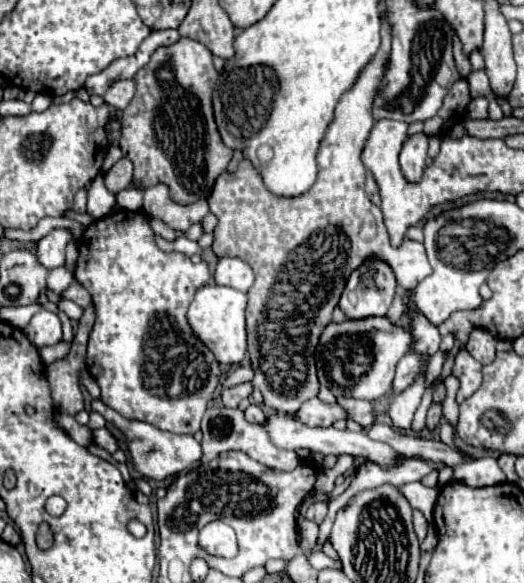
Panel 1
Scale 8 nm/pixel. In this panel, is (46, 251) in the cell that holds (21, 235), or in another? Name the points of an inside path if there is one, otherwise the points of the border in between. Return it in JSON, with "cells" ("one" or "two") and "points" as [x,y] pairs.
{"cells":"two","points":[[34,245],[41,238],[45,238],[45,236],[48,236],[56,229],[70,229],[73,236],[76,236],[76,239]]}

